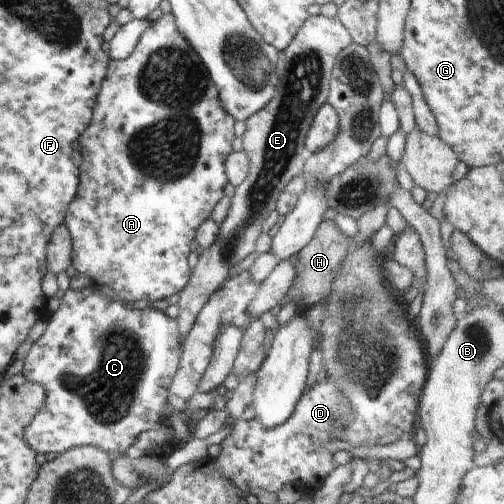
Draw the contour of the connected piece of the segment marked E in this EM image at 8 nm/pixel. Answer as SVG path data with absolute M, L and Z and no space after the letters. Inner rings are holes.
M314 15L306 18L294 40L283 50L284 74L274 98L254 116L246 120L246 131L241 136L243 151L250 160L250 170L244 182L235 187L230 199L228 215L219 224L216 242L198 252L198 262L190 273L188 284L178 292L180 313L175 318L180 330L180 343L194 322L210 295L230 278L230 268L244 260L256 248L258 236L262 236L262 224L273 210L280 193L294 176L303 174L306 154L304 139L318 112L326 103L330 92L332 67L338 52L352 42L350 32L336 17Z

